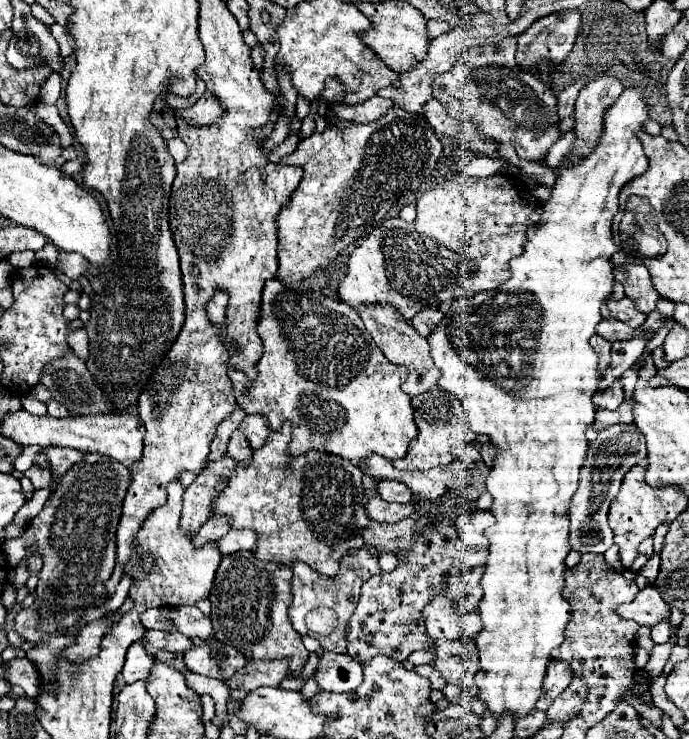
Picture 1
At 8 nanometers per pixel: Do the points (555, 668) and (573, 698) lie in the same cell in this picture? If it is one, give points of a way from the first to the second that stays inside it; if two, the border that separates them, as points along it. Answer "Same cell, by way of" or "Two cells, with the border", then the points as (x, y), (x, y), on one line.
Two cells, with the border (545, 712), (551, 706), (551, 703), (553, 703), (553, 701), (571, 684), (571, 681), (574, 678)

